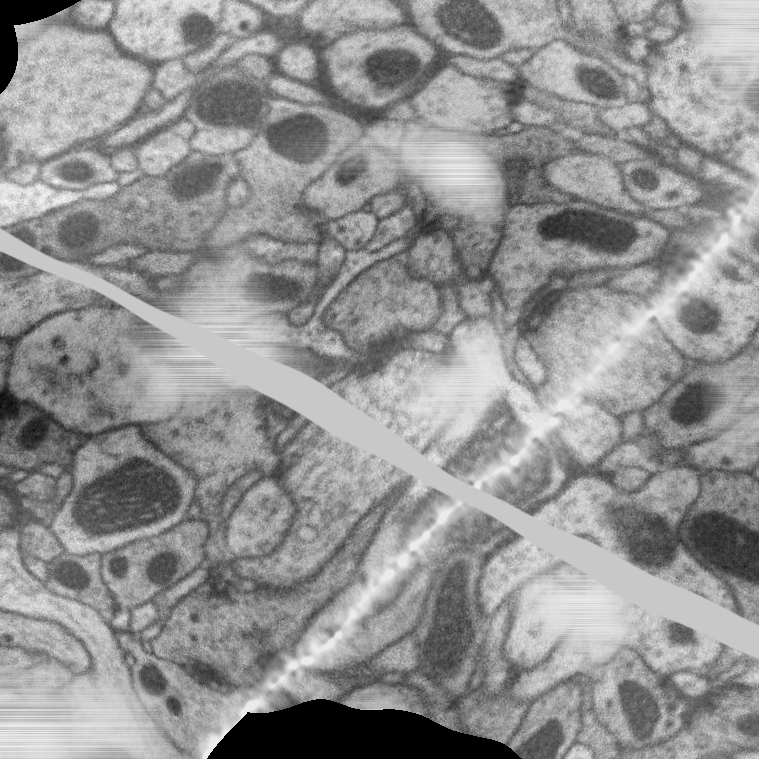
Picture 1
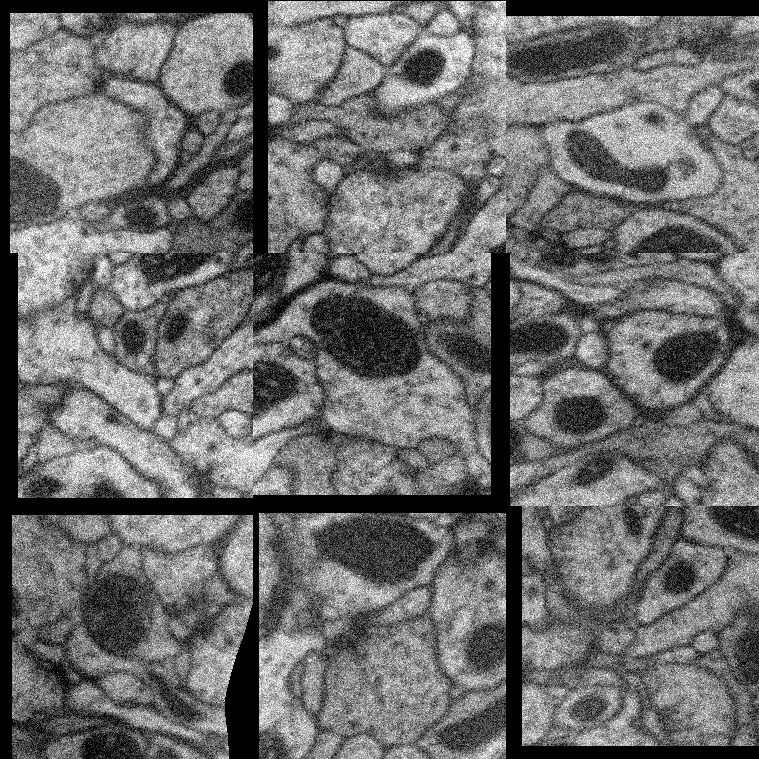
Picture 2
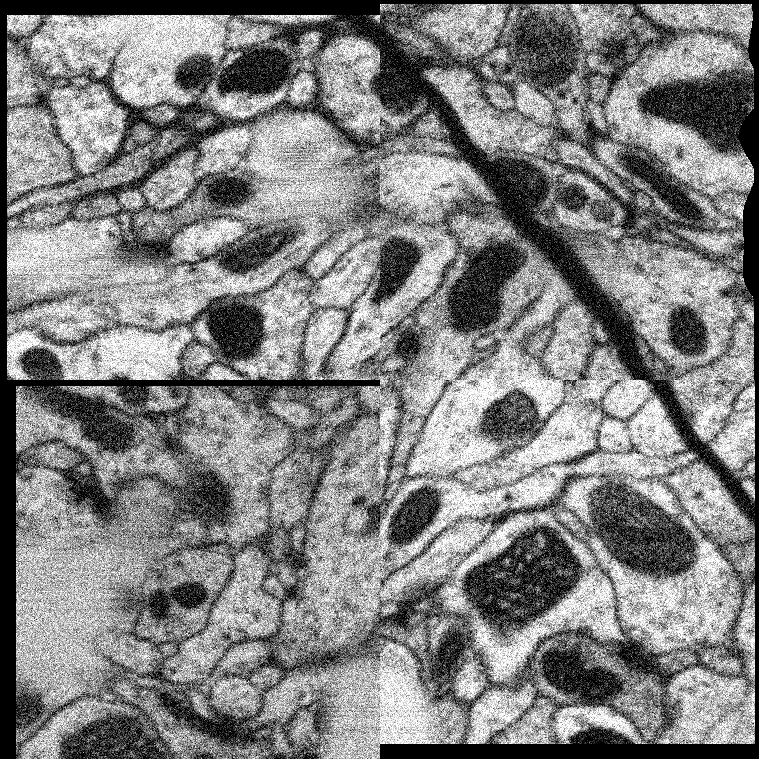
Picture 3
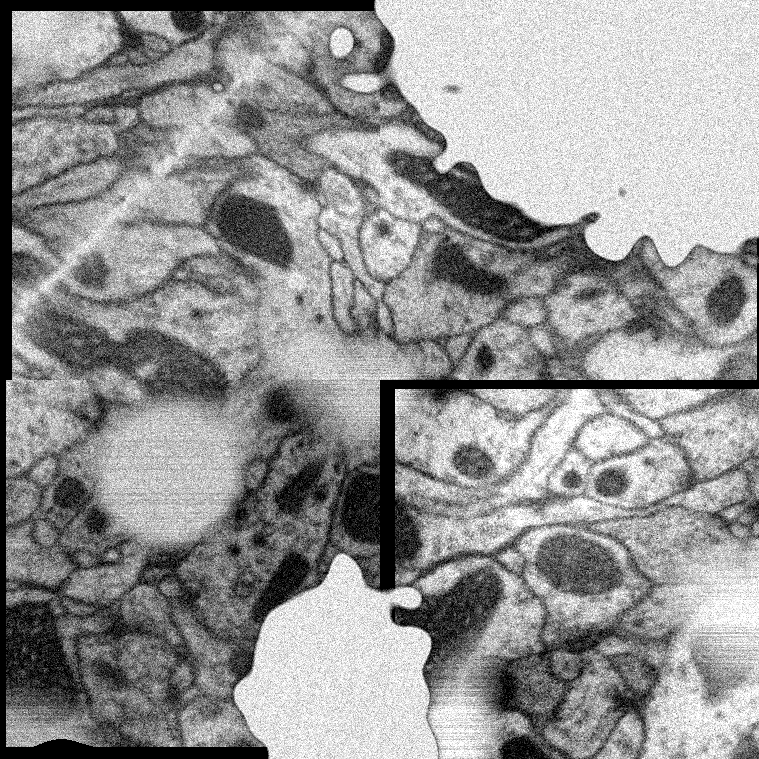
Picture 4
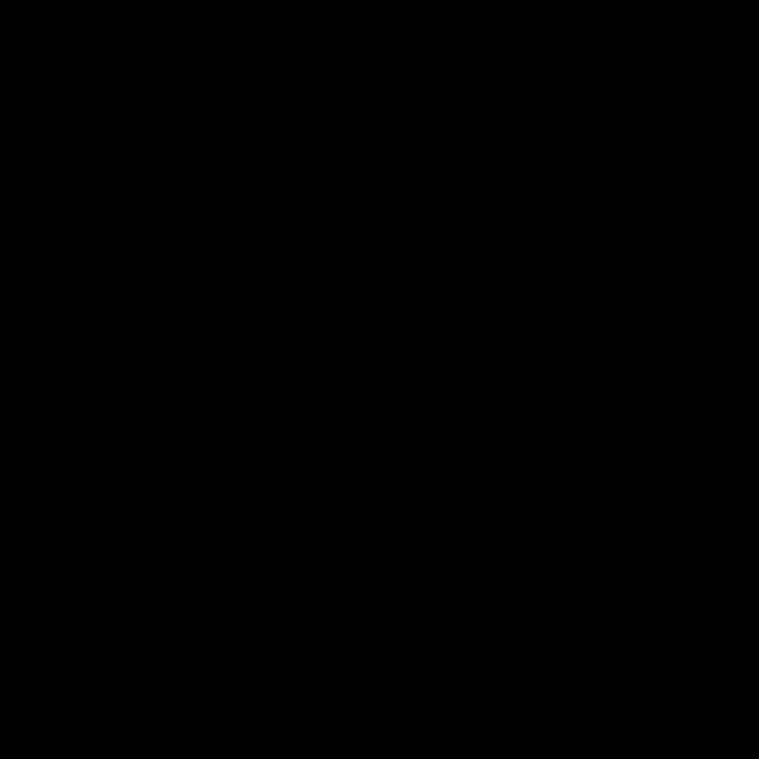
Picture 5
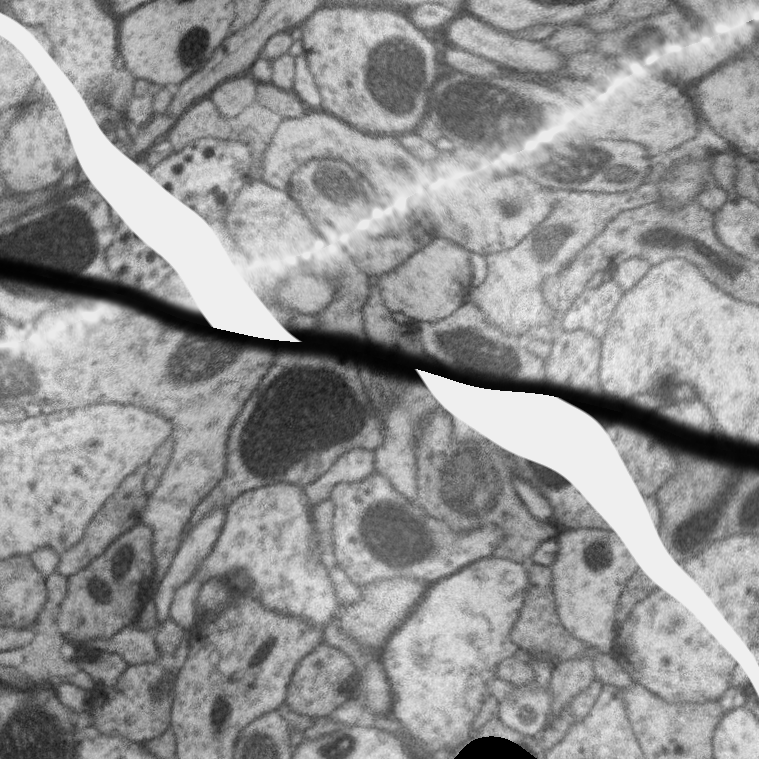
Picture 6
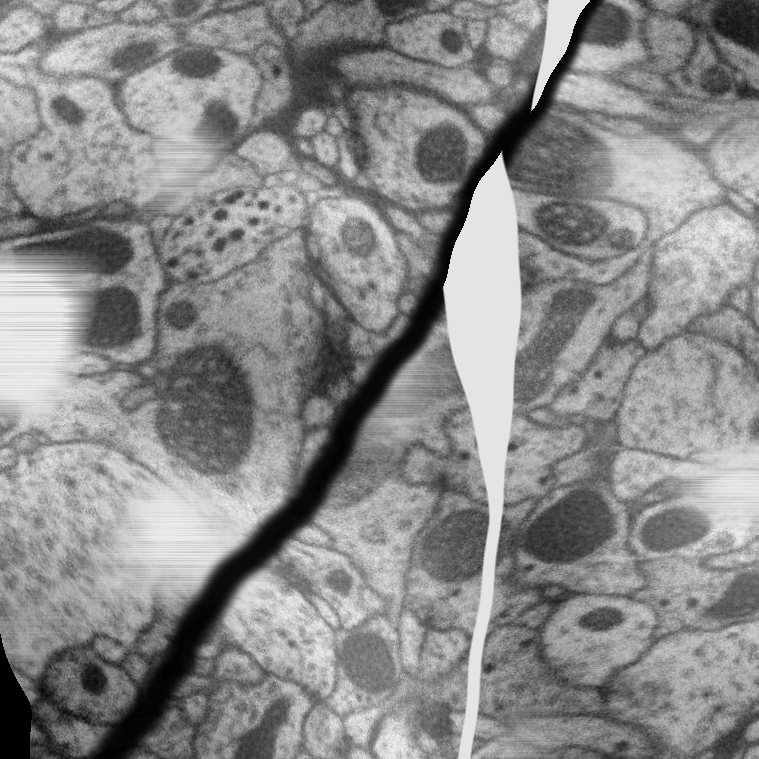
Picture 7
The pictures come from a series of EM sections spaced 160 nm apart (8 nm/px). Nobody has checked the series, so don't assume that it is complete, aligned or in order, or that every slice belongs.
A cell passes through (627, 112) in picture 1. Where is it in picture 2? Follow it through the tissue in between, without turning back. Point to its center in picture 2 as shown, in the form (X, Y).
(126, 688)

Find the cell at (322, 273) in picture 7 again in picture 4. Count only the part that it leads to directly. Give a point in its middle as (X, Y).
(347, 206)

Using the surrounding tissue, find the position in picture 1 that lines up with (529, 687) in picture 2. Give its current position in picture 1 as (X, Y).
(223, 693)

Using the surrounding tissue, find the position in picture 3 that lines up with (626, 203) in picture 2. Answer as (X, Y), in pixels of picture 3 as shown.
(100, 432)

